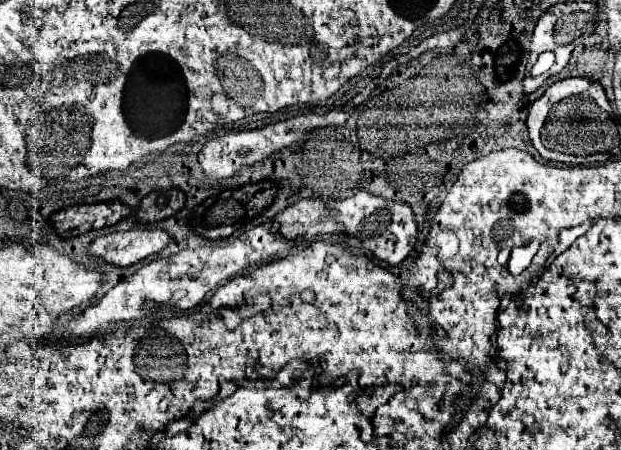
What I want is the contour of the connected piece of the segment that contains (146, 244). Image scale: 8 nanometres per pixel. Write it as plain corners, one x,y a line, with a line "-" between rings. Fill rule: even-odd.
126,231
98,237
90,243
88,253
106,259
118,267
134,265
148,255
162,251
170,241
166,231

